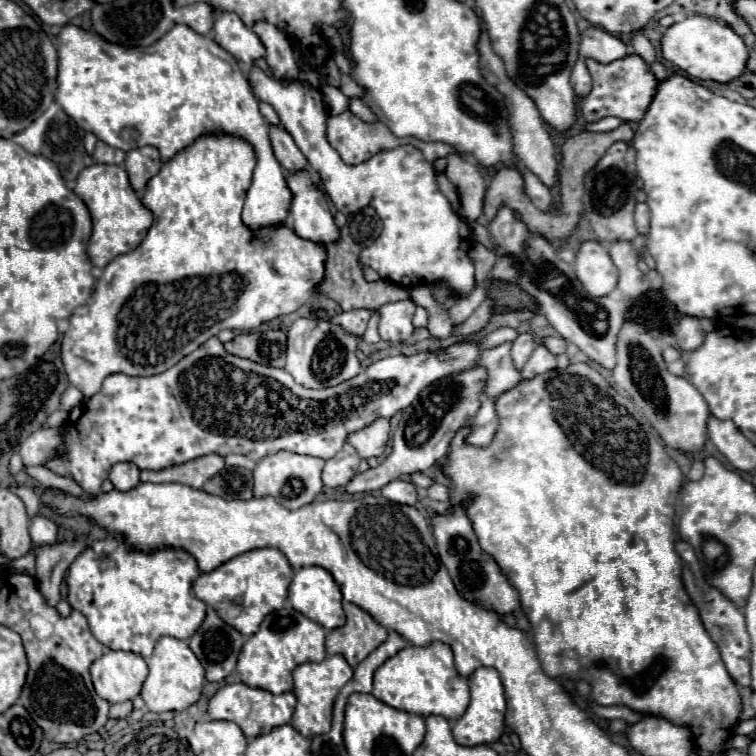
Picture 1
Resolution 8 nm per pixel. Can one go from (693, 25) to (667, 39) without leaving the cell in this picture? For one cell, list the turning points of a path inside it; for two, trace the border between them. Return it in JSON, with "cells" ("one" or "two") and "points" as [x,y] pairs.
{"cells":"one","points":[[680,33]]}

